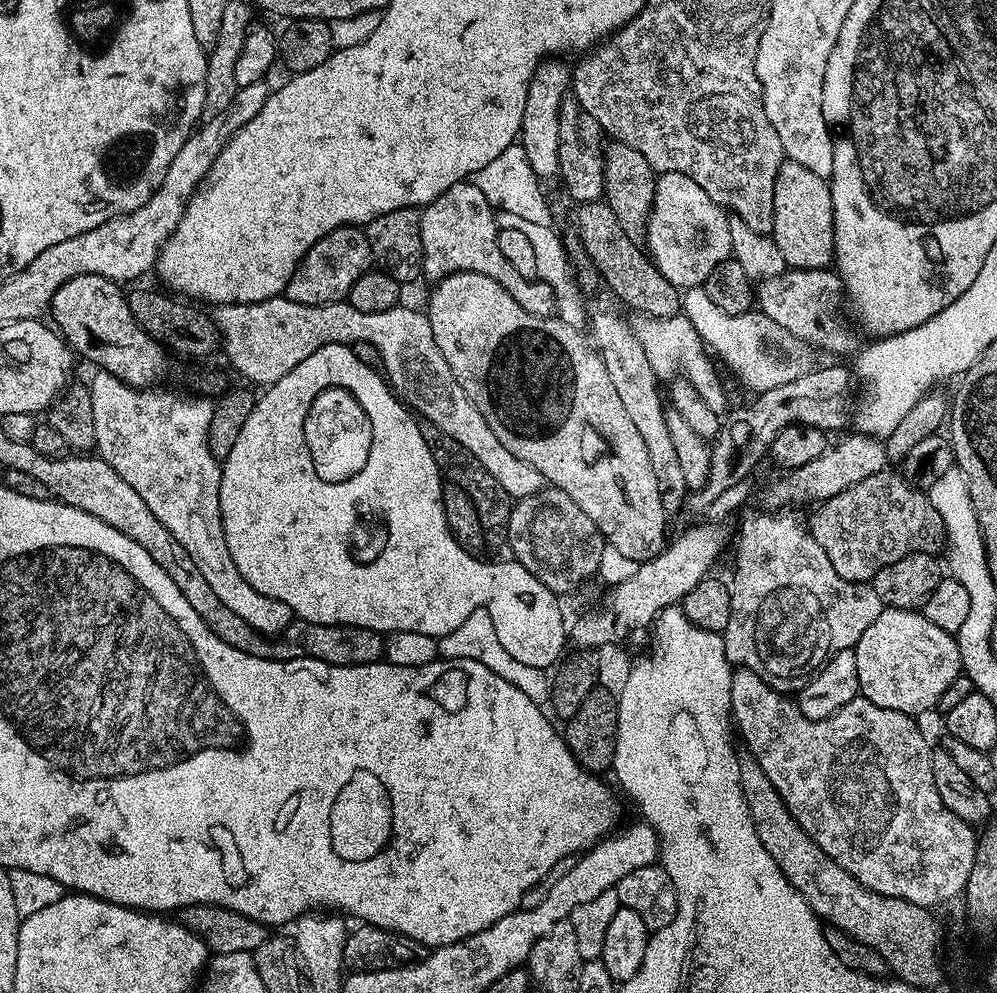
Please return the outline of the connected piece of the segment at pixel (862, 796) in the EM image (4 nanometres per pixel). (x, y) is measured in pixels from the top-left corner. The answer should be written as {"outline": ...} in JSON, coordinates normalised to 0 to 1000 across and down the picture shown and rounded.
{"outline":[[[739,672],[734,678],[733,724],[736,726],[737,736],[741,742],[743,739],[750,751],[749,760],[758,765],[760,771],[764,771],[768,783],[772,783],[778,798],[786,806],[786,811],[790,813],[792,820],[798,825],[806,839],[832,864],[837,864],[837,868],[841,868],[845,872],[845,876],[849,876],[862,890],[881,900],[905,905],[932,916],[938,915],[938,910],[947,910],[950,906],[957,905],[958,902],[960,905],[966,899],[969,888],[973,884],[973,876],[977,872],[979,863],[981,842],[976,831],[965,828],[965,824],[953,820],[953,816],[949,816],[945,804],[941,804],[941,792],[937,792],[937,779],[935,778],[936,754],[931,753],[931,745],[927,742],[926,735],[919,730],[920,726],[908,717],[877,711],[877,707],[873,707],[864,700],[849,707],[849,711],[845,711],[845,715],[841,715],[832,723],[813,725],[802,718],[801,708],[797,704],[789,705],[784,698],[777,697],[773,692],[777,693],[767,682],[753,677],[750,673]]]}

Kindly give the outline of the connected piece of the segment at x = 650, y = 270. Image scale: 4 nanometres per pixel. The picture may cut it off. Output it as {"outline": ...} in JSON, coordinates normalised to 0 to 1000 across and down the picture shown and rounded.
{"outline":[[[605,200],[588,202],[578,209],[578,230],[586,245],[586,254],[602,273],[610,290],[626,306],[647,319],[659,318],[665,322],[683,313],[683,291],[678,290],[659,272],[649,253],[639,243],[628,240],[628,232],[616,220],[616,211]]]}

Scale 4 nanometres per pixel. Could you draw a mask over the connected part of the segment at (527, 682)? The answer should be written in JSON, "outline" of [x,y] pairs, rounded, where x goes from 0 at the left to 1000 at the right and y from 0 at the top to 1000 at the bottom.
{"outline":[[[480,612],[478,616],[471,618],[471,622],[467,622],[467,626],[463,626],[463,630],[459,630],[459,634],[440,641],[439,657],[446,665],[474,665],[483,667],[483,671],[491,671],[491,675],[495,675],[495,679],[499,679],[504,683],[508,683],[508,687],[520,691],[520,695],[524,695],[524,699],[528,699],[528,703],[532,703],[540,710],[545,710],[549,701],[551,704],[551,678],[545,673],[527,671],[525,667],[520,667],[518,660],[508,652],[503,637],[498,636],[496,626],[486,612]]]}

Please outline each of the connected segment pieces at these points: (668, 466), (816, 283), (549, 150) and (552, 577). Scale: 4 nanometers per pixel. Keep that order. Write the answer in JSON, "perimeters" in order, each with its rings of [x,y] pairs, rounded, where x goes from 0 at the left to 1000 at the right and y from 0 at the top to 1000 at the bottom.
{"perimeters":[[[[614,312],[593,315],[592,336],[599,354],[608,366],[612,385],[615,386],[632,425],[639,430],[640,437],[644,437],[644,445],[648,445],[652,469],[656,469],[656,481],[660,481],[660,497],[664,497],[667,516],[682,516],[687,511],[691,492],[688,481],[684,481],[684,469],[680,469],[680,456],[676,453],[676,441],[672,441],[672,429],[668,429],[668,403],[664,398],[664,389],[662,391],[658,375],[652,369],[652,361],[648,361],[648,352],[644,352],[644,346],[633,325],[630,326]]],[[[790,270],[784,276],[765,283],[757,291],[756,298],[763,314],[823,355],[836,354],[839,359],[847,359],[850,354],[860,353],[860,331],[855,331],[850,320],[843,315],[845,287],[838,273],[830,270]]],[[[551,58],[538,68],[532,83],[532,87],[529,88],[528,108],[525,111],[525,127],[523,129],[522,144],[527,149],[528,157],[534,171],[546,185],[551,185],[555,180],[558,181],[561,178],[561,119],[563,103],[569,98],[572,86],[573,86],[573,67],[567,65],[565,59]]],[[[548,489],[515,507],[508,537],[509,551],[512,550],[515,558],[513,561],[520,568],[528,570],[541,585],[560,600],[576,595],[588,582],[595,581],[599,577],[607,547],[606,540],[596,526],[581,513],[574,499],[562,491]]]]}

